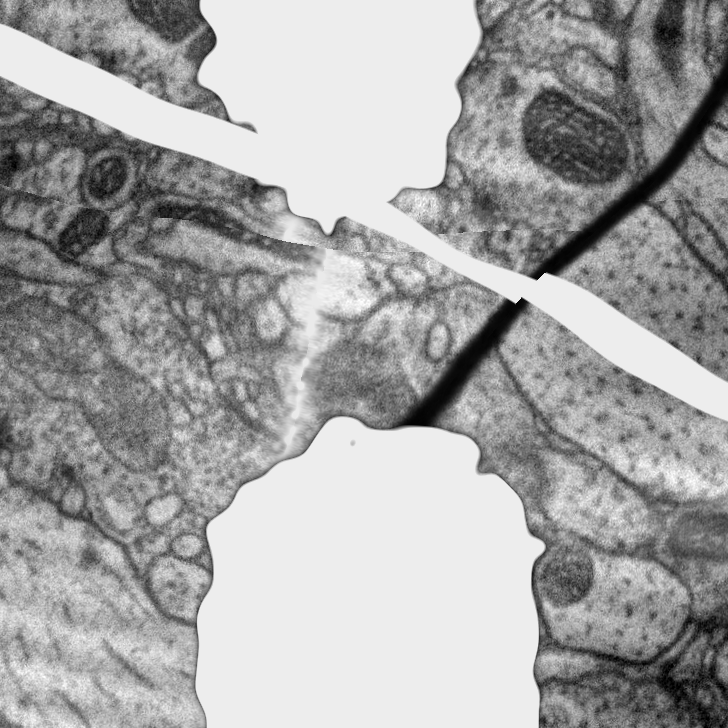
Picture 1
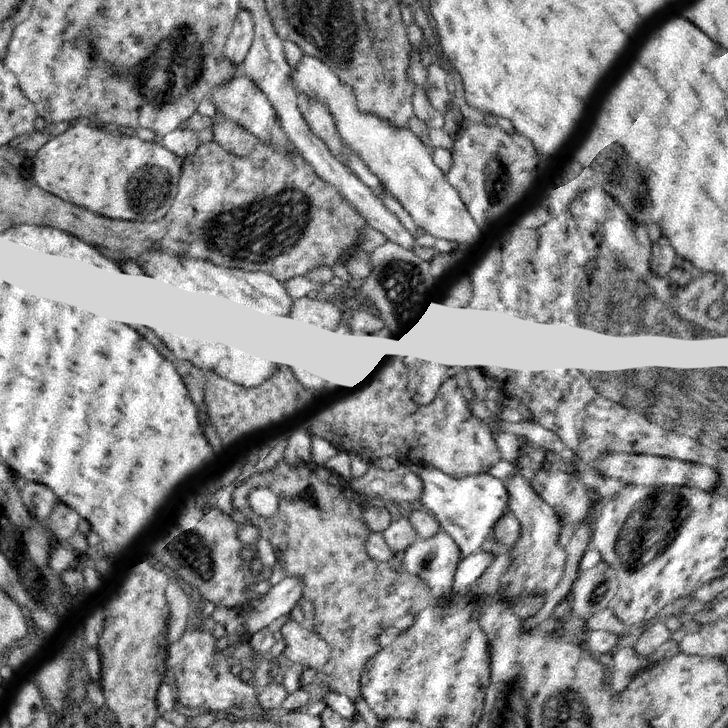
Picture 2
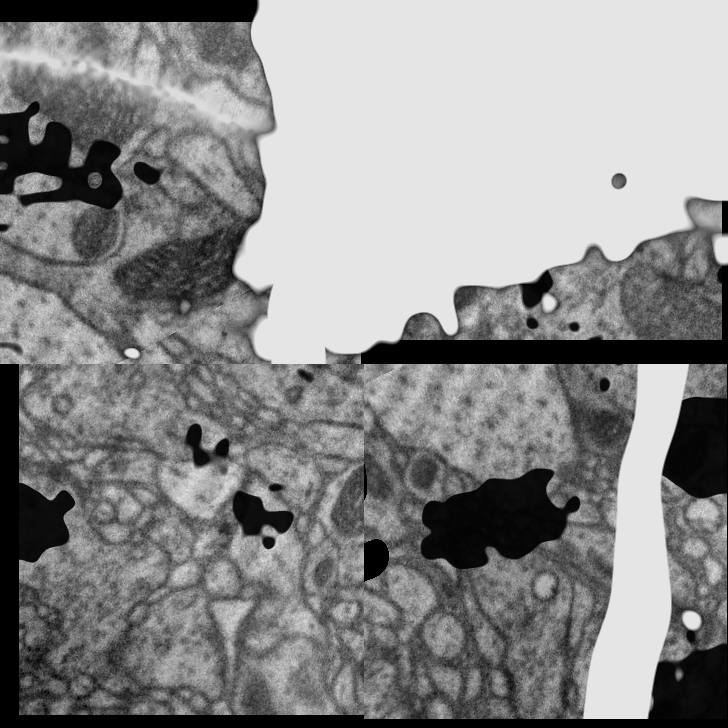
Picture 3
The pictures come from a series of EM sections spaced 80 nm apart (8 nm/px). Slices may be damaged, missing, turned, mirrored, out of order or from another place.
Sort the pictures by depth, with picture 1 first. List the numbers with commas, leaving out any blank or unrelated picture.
1, 2, 3

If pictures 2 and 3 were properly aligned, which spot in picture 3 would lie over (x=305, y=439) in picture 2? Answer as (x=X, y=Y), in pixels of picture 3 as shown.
(x=27, y=443)

